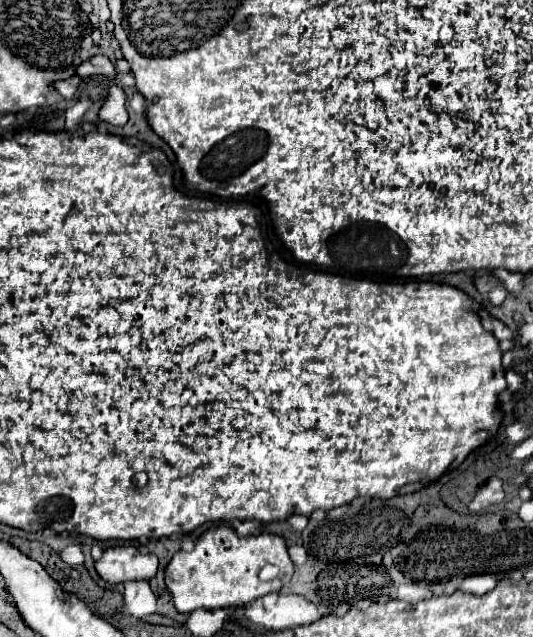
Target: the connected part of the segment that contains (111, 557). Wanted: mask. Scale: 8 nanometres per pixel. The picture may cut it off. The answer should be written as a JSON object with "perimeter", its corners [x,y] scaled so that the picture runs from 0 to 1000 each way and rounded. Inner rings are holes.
{"perimeter":[[[214,857],[195,863],[191,876],[176,882],[176,892],[191,911],[210,917],[281,911],[296,895],[296,876],[289,870],[263,870],[251,857]]]}

